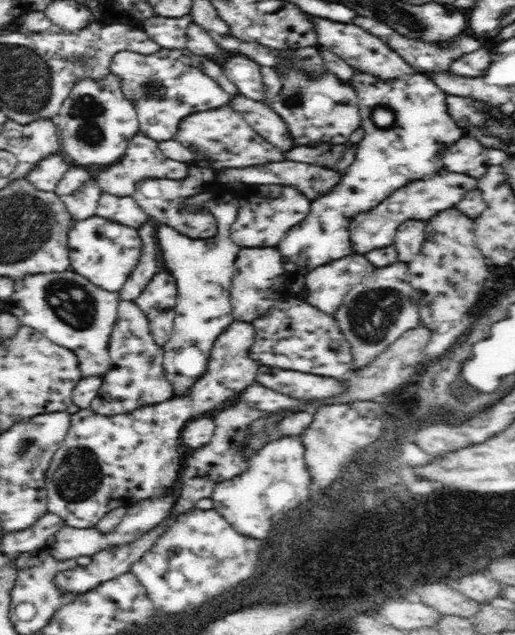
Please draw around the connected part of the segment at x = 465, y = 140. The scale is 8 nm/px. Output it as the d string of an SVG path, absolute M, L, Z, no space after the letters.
M462 137L452 147L448 147L448 151L444 151L442 161L448 171L464 173L476 179L484 175L488 167L492 166L488 157L488 148L482 147L480 142L472 137Z

